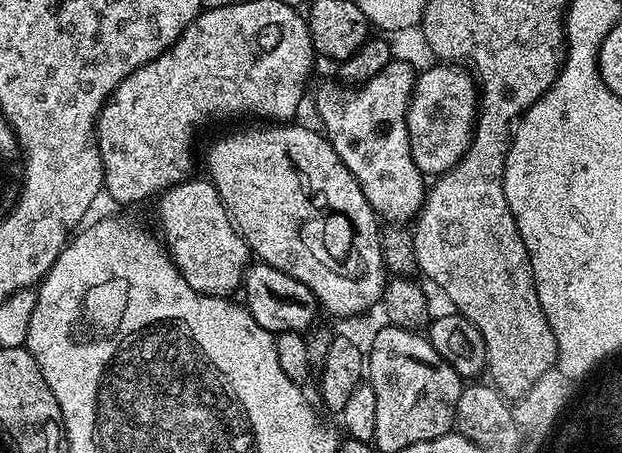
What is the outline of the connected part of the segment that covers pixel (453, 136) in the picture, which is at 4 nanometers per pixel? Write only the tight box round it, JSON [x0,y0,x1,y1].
[407,64,479,176]

